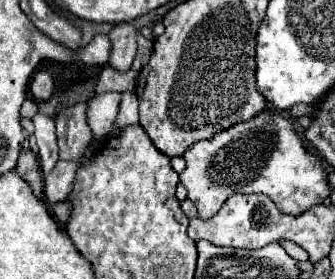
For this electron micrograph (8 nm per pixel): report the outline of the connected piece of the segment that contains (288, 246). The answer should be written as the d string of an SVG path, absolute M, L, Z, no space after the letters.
M281 240L281 246L283 246L283 248L285 248L285 252L287 252L291 258L295 258L297 262L305 262L305 260L307 260L307 252L303 252L303 248L301 248L301 246L297 246L295 242Z

